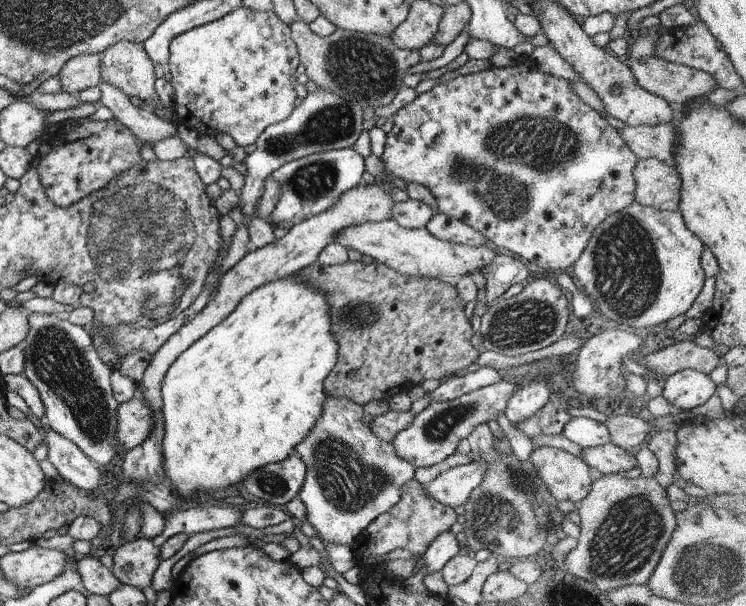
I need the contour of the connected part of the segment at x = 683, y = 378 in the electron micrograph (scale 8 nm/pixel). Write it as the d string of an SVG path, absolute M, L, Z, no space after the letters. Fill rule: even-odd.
M684 369L662 381L663 397L682 410L690 410L704 404L712 394L717 393L716 383L694 369Z

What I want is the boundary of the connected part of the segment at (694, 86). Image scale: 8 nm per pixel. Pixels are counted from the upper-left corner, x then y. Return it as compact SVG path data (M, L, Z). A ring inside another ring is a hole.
M656 56L634 61L628 66L630 66L635 79L644 90L664 98L670 104L672 102L680 104L680 102L694 101L709 95L718 88L714 76L709 75L707 72L687 67L680 63L673 63Z

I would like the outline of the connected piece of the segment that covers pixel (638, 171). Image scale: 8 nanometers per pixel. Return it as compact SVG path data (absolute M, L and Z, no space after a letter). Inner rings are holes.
M657 158L640 159L633 170L635 200L662 211L678 211L681 176L673 163Z

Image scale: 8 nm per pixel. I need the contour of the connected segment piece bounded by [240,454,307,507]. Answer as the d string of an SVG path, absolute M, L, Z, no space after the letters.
M296 454L286 460L272 463L249 474L240 485L246 494L268 500L278 507L288 504L304 484L306 465Z

